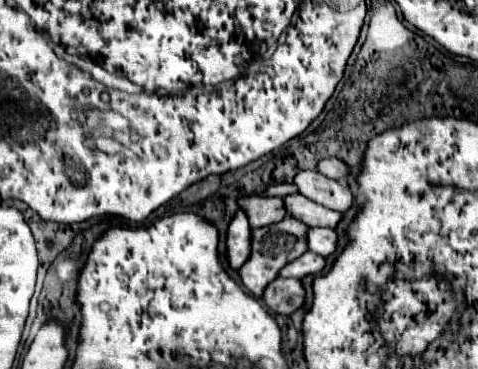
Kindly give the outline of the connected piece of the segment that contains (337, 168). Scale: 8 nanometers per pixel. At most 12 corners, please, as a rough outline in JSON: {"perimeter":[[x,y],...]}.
{"perimeter":[[335,157],[319,161],[317,171],[331,179],[351,173],[349,165]]}

